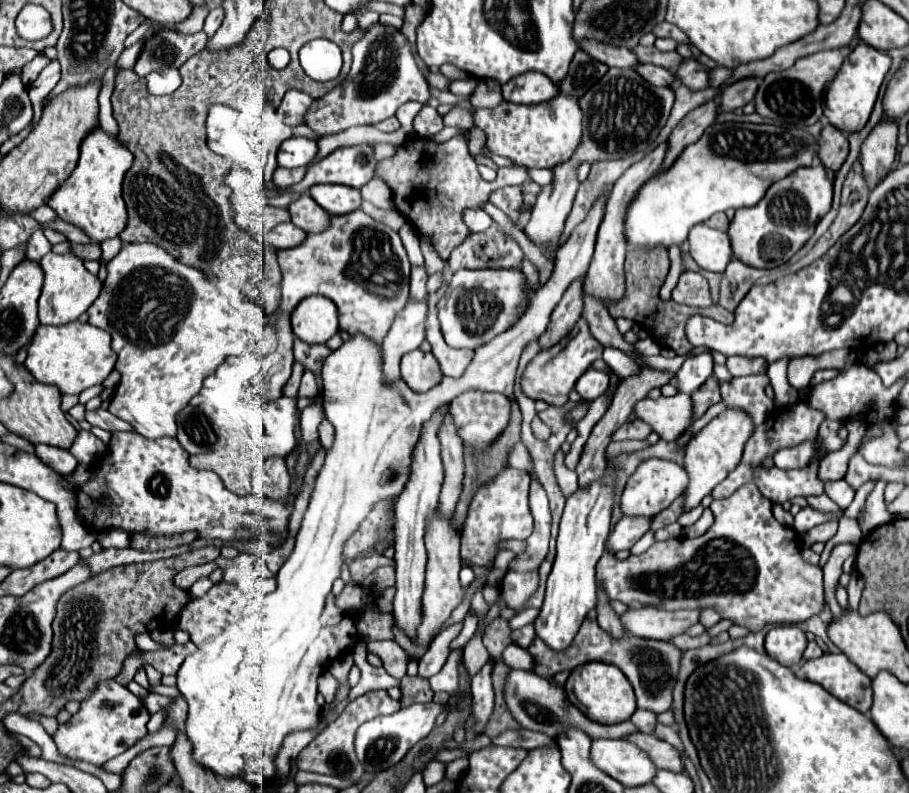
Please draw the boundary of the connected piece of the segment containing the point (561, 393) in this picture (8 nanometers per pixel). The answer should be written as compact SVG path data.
M579 320L579 334L575 338L569 340L569 344L545 366L541 366L541 356L537 356L535 360L531 360L521 376L521 392L531 398L531 400L543 400L549 406L563 406L569 402L569 392L575 388L575 382L579 380L579 376L593 364L593 360L601 358L603 354L603 346L591 336L589 326Z

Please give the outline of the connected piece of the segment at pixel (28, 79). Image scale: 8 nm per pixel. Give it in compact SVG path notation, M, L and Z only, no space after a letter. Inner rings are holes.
M37 56L37 58L33 58L31 62L27 62L21 70L17 70L17 74L21 76L23 84L25 84L25 86L29 86L31 82L35 82L35 78L39 76L39 72L41 72L49 62L51 62L51 60L49 60L49 58L45 58L45 56Z

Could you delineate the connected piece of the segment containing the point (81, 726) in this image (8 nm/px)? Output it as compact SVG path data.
M105 680L85 702L81 702L81 710L67 724L59 726L53 740L61 754L73 760L85 760L101 766L109 758L121 754L121 750L133 746L133 742L141 738L141 734L147 734L147 720L149 712L137 696L133 696L125 686L117 684L115 680Z

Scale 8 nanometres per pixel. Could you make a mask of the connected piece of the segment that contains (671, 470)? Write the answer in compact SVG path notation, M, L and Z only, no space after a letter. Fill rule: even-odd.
M649 458L639 464L635 474L627 480L623 496L621 496L621 510L627 516L655 516L661 510L665 510L677 496L685 492L689 484L689 476L683 470L683 466L671 462L671 460L661 460L661 458Z

